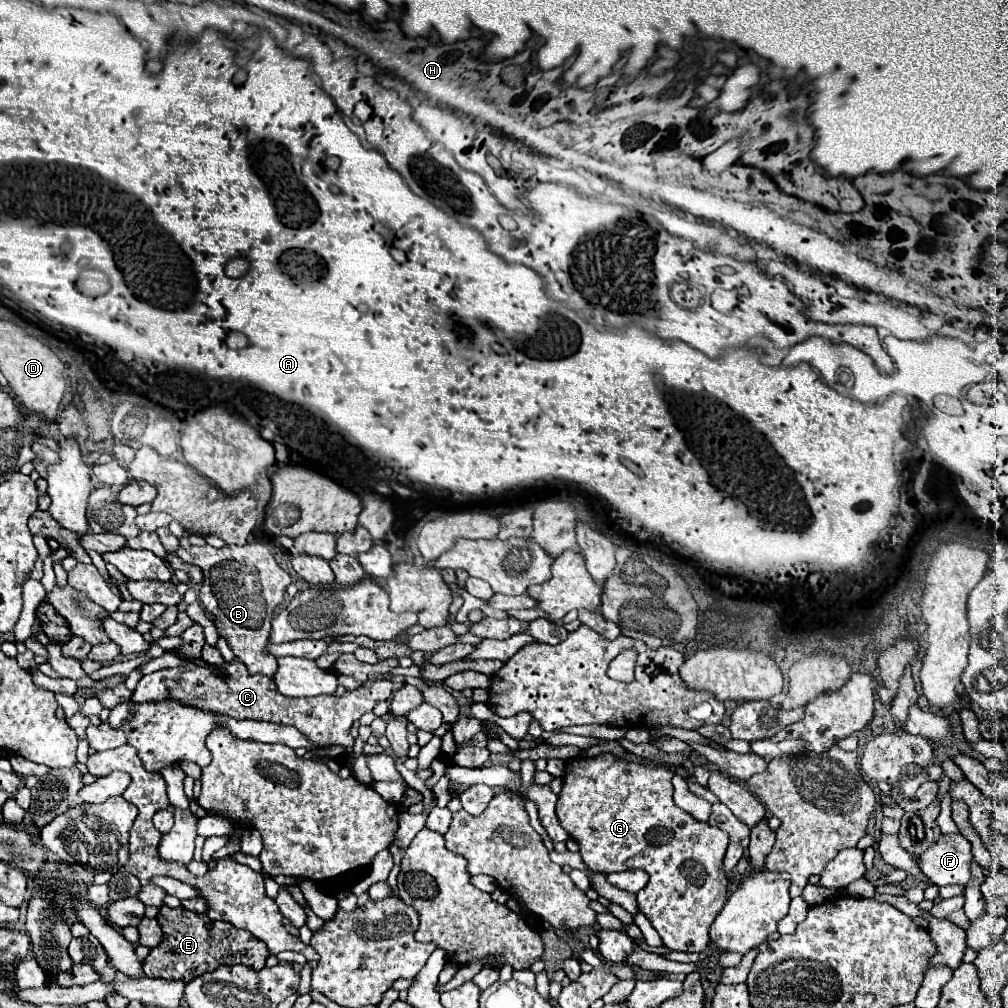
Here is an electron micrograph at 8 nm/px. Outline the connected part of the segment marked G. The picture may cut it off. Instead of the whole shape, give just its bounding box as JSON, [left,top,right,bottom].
[556,755,728,953]

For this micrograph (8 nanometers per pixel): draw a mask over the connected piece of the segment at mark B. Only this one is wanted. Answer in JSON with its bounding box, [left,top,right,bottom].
[176,543,290,677]

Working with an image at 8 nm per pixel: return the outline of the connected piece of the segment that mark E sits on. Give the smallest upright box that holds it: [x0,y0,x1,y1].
[144,905,270,983]

